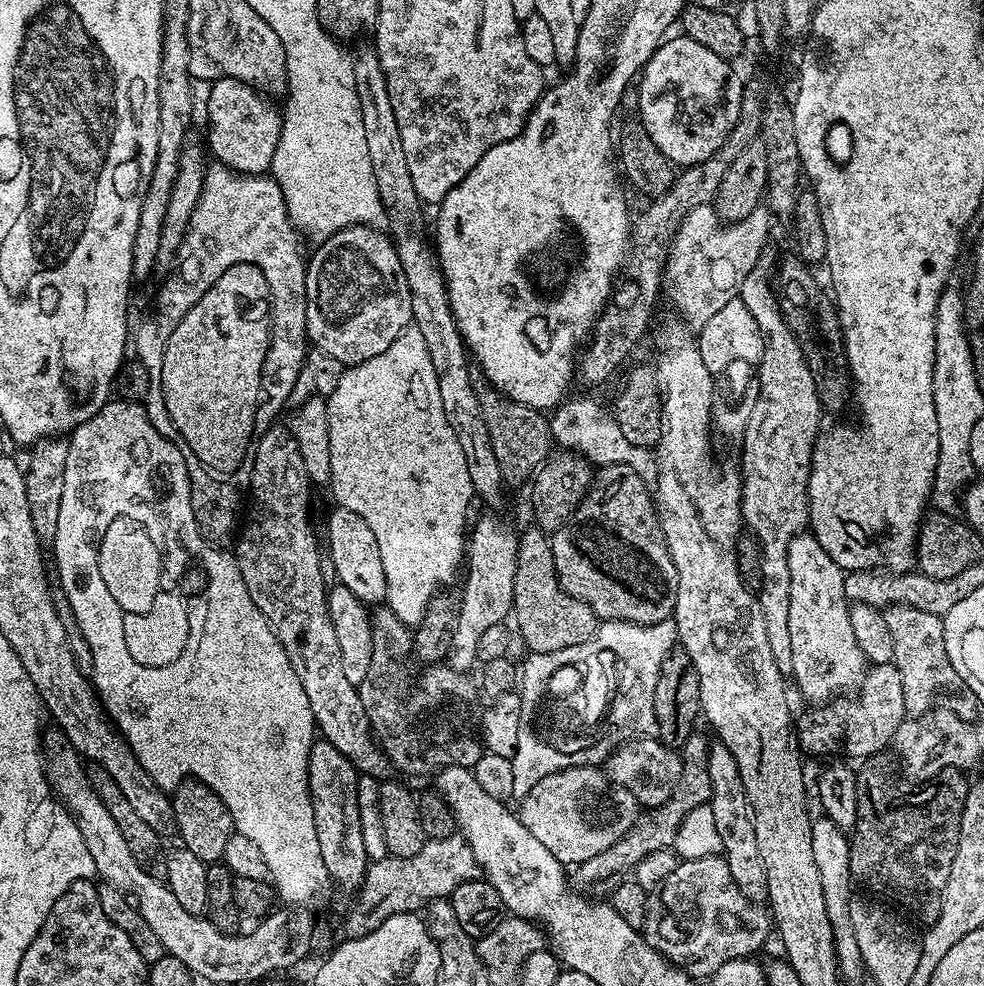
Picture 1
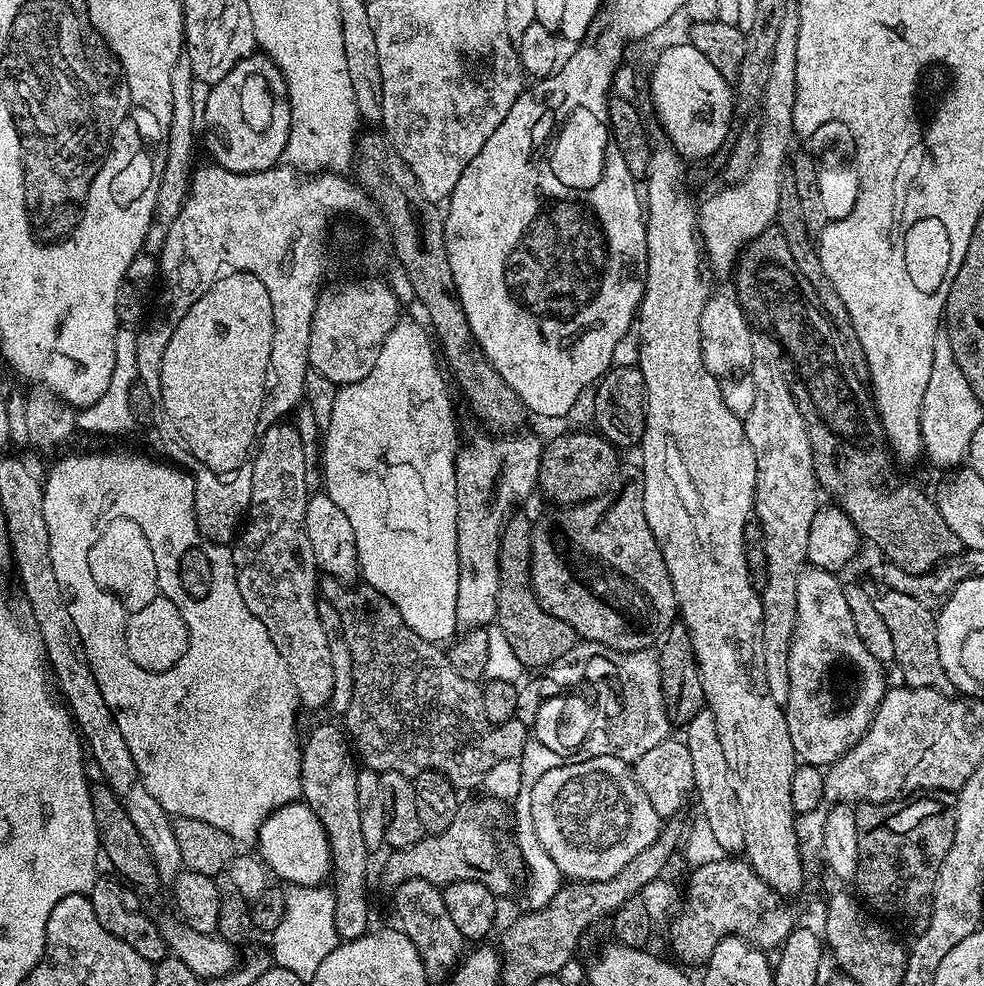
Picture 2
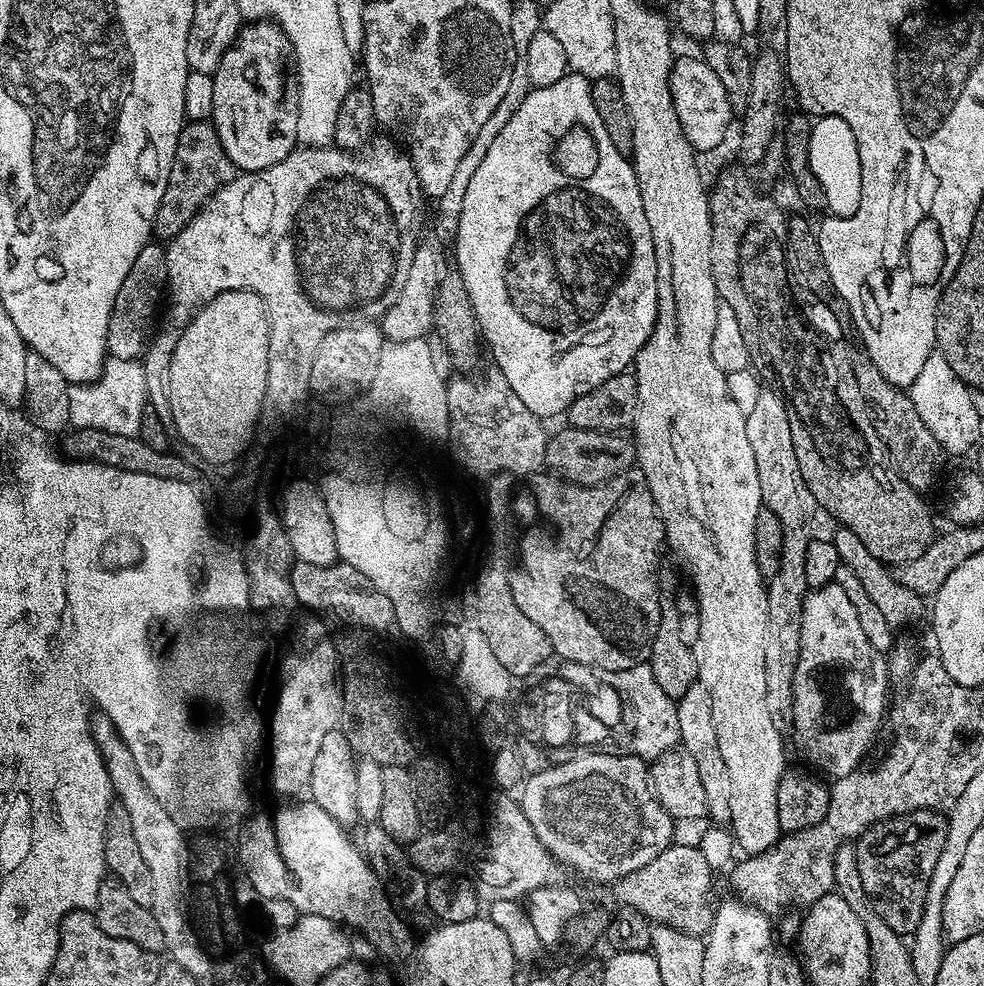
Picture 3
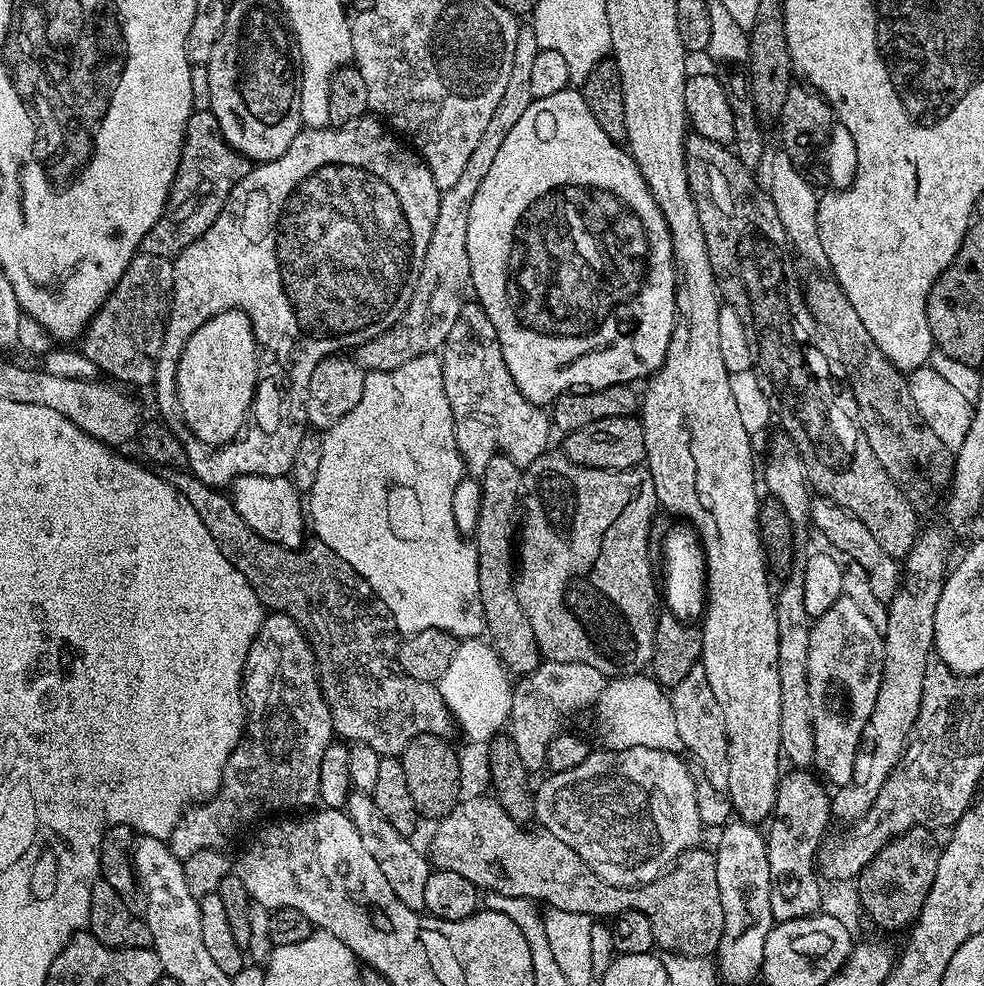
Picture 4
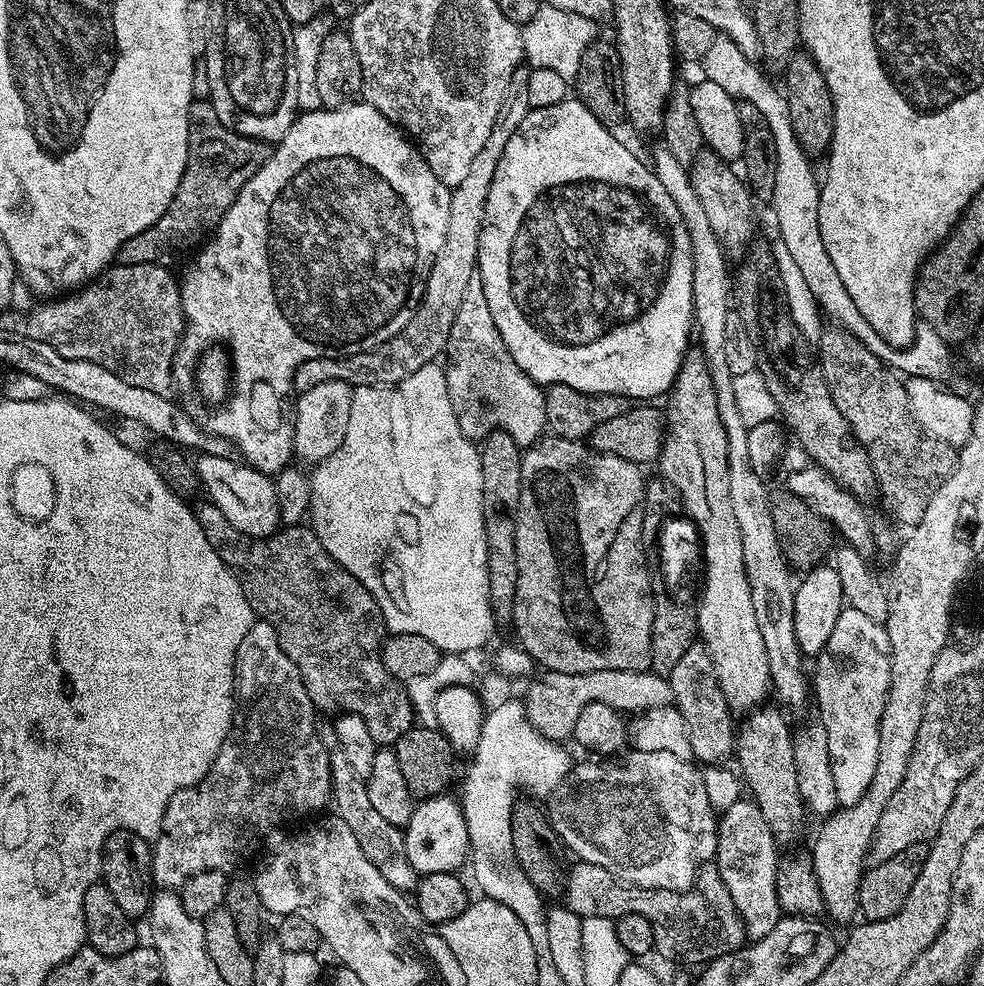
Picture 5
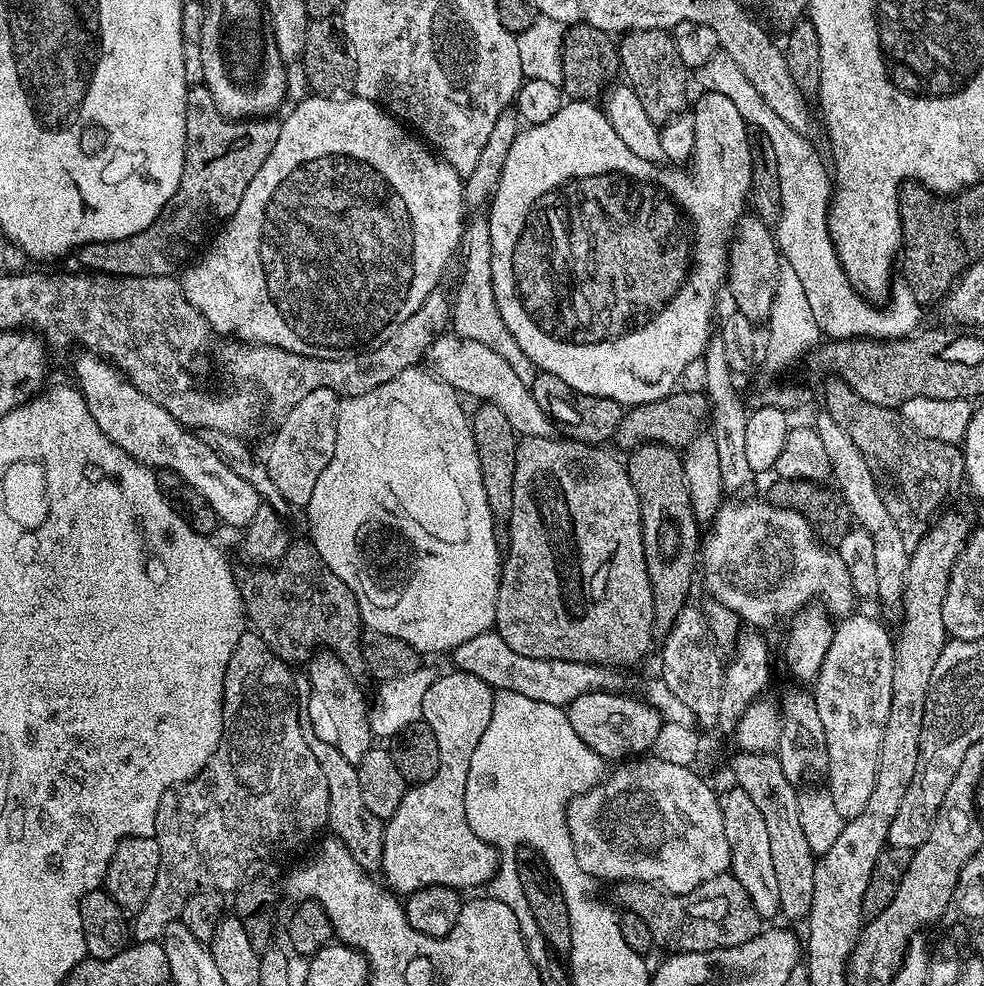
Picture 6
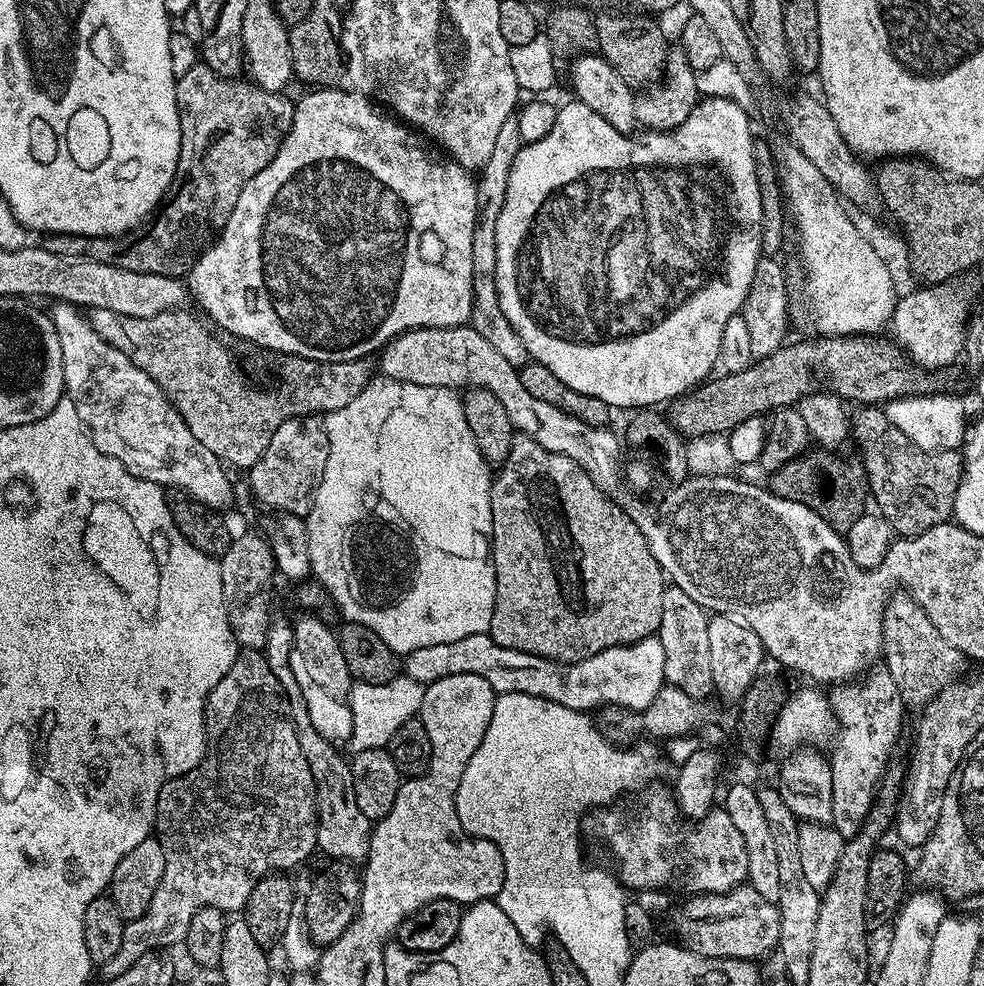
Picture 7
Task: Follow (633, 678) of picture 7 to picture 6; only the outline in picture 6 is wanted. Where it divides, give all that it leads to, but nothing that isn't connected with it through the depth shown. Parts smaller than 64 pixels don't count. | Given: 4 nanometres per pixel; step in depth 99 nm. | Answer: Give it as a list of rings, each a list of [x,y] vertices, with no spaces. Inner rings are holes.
[[[495,630],[483,632],[478,634],[478,638],[462,642],[462,646],[452,649],[450,659],[456,663],[453,665],[459,671],[482,678],[482,682],[486,682],[494,690],[513,691],[537,702],[561,706],[574,702],[580,694],[586,694],[587,691],[616,692],[620,682],[620,676],[616,673],[619,671],[612,666],[526,658],[526,654],[510,650],[510,646],[502,642]]]

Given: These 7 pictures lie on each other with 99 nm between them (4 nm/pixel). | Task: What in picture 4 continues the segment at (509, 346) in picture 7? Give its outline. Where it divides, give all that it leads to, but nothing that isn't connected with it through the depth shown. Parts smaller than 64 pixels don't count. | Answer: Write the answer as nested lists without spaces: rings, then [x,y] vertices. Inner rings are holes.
[[[466,302],[450,329],[442,349],[442,382],[446,390],[446,402],[450,402],[450,414],[454,418],[456,449],[469,469],[482,470],[486,462],[495,456],[509,456],[515,464],[527,466],[544,452],[549,451],[548,435],[554,428],[550,416],[541,405],[530,402],[518,390],[510,370],[506,370],[506,358],[502,358],[502,346],[498,342],[498,330],[478,302]]]

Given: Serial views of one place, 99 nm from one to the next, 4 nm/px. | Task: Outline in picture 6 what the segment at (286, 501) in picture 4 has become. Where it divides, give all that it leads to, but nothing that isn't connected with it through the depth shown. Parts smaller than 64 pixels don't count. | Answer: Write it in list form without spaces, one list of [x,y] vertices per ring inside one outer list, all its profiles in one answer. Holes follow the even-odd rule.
[[[95,353],[79,354],[74,364],[77,385],[91,417],[111,441],[149,468],[181,476],[194,486],[194,490],[198,490],[198,494],[202,494],[202,498],[206,498],[206,502],[210,502],[210,506],[214,506],[217,521],[224,523],[225,520],[238,530],[251,522],[262,501],[250,482],[238,478],[238,474],[234,474],[234,470],[230,470],[230,466],[226,466],[226,462],[222,462],[222,458],[218,458],[218,454],[214,454],[214,450],[210,450],[195,431],[166,414],[158,402],[146,398],[108,361]]]

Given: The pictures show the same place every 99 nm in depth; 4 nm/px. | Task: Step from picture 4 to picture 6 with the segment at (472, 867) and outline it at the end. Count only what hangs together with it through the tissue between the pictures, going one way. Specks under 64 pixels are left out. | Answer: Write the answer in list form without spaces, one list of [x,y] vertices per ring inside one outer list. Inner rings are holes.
[[[731,874],[715,876],[681,896],[647,884],[637,884],[634,880],[617,883],[615,888],[615,903],[625,912],[638,914],[642,922],[650,926],[653,945],[657,949],[665,948],[663,951],[668,954],[737,948],[742,942],[750,942],[750,938],[762,930],[762,917],[754,910],[750,894],[742,890],[742,882]]]

